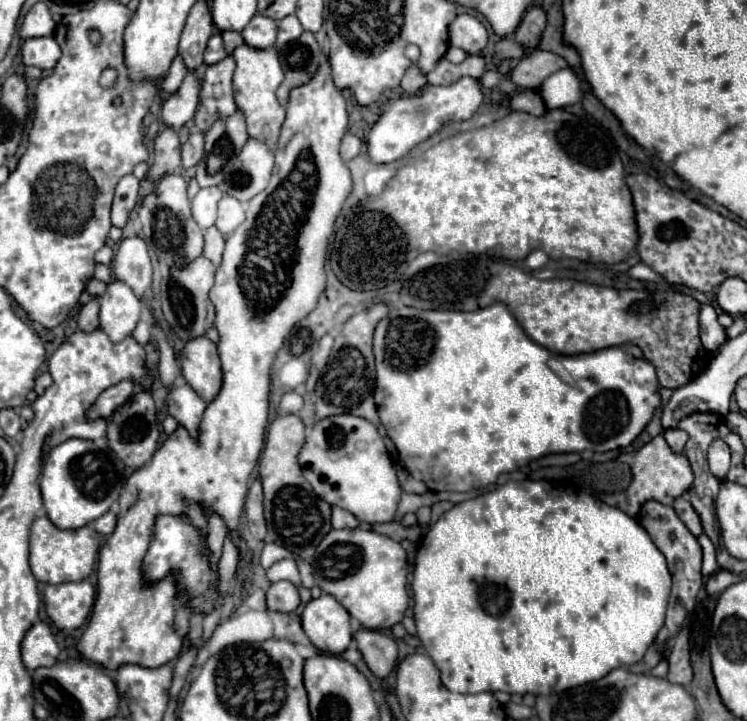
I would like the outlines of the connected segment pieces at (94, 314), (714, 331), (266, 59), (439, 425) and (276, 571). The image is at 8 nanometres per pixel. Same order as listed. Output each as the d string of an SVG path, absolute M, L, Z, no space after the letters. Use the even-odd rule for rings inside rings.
M94 296L78 314L78 328L82 332L94 332L98 328L98 298Z
M702 304L698 324L700 324L700 340L702 340L706 350L716 352L728 340L724 328L718 324L716 312L714 312L714 308L710 304Z
M240 46L234 50L234 60L236 60L236 70L234 70L234 100L236 106L242 110L246 124L248 124L248 134L250 138L256 138L264 142L270 150L276 148L278 136L282 122L286 120L286 110L278 104L276 100L276 90L284 80L280 60L274 48L270 50L256 50L250 46Z
M500 302L476 312L416 310L408 306L390 310L374 332L374 400L380 422L396 444L406 470L430 490L468 492L490 486L502 472L512 472L546 454L588 448L608 452L632 444L660 406L654 366L634 358L620 346L594 354L559 356L556 361L560 358L560 364L548 362L550 353L526 336Z
M284 558L276 564L272 564L268 570L266 570L266 576L270 582L278 582L278 580L290 580L292 584L300 586L300 574L298 574L298 568L296 568L296 562L290 560L290 558Z

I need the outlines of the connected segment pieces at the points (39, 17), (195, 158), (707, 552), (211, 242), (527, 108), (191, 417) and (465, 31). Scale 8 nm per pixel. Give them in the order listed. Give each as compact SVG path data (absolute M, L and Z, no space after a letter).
M44 2L34 4L34 8L24 16L24 22L20 26L20 36L24 40L28 38L40 38L40 36L52 36L56 30L56 22L52 20L52 14Z
M194 132L190 134L188 142L182 144L182 168L192 168L196 166L204 156L204 134Z
M700 534L700 536L698 536L698 542L700 542L702 550L704 550L704 564L702 564L702 574L704 574L704 576L712 576L712 574L718 570L714 544L710 542L710 538L708 538L706 534Z
M216 226L204 232L206 246L204 246L204 256L218 268L222 262L222 252L224 252L224 236L218 232Z
M522 90L510 98L510 108L512 110L522 110L534 116L542 116L546 112L544 100L536 90Z
M180 384L168 394L168 414L174 416L192 438L198 438L200 434L200 420L204 410L206 402L202 402L202 398L198 398L198 394L188 384Z
M460 14L450 24L450 44L462 48L468 54L478 54L488 42L484 24L472 14Z

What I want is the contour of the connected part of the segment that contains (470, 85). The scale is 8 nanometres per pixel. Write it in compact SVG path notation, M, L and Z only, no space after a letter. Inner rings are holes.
M460 78L450 86L426 86L424 94L412 98L398 98L392 100L380 120L368 134L368 156L374 164L390 164L404 158L416 144L424 142L428 136L436 134L446 122L452 120L468 120L482 104L482 88L480 82L474 78ZM424 104L426 106L418 106Z

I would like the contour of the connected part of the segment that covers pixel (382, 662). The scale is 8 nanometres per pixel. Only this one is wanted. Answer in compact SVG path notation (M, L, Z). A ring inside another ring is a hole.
M358 630L354 632L354 640L374 676L386 678L394 670L398 662L398 646L394 638L378 630Z

